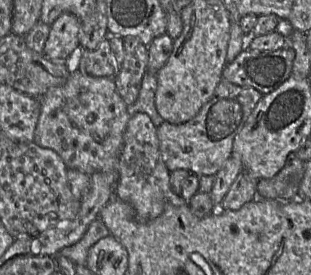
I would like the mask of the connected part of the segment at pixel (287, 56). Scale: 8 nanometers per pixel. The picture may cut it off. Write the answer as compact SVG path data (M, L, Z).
M290 47L275 51L245 48L226 64L222 78L242 87L252 87L265 95L291 76L294 58L295 52Z

